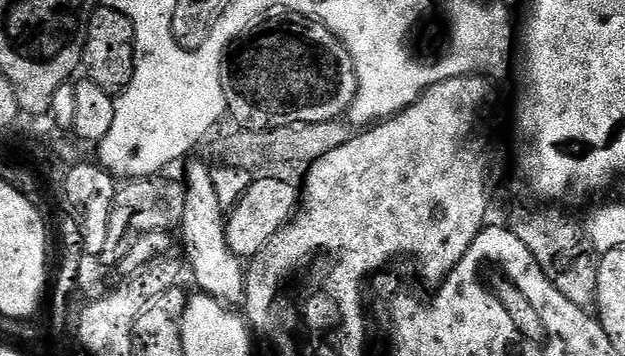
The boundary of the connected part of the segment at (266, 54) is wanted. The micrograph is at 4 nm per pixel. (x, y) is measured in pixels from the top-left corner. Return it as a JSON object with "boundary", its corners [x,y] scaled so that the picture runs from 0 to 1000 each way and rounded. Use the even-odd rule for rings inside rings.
{"boundary":[[[438,51],[426,59],[434,65],[402,84],[392,107],[376,118],[362,157],[355,236],[366,331],[374,331],[382,360],[427,368],[437,357],[474,351],[474,340],[525,340],[552,326],[573,258],[570,194],[554,129],[507,53]]]}

